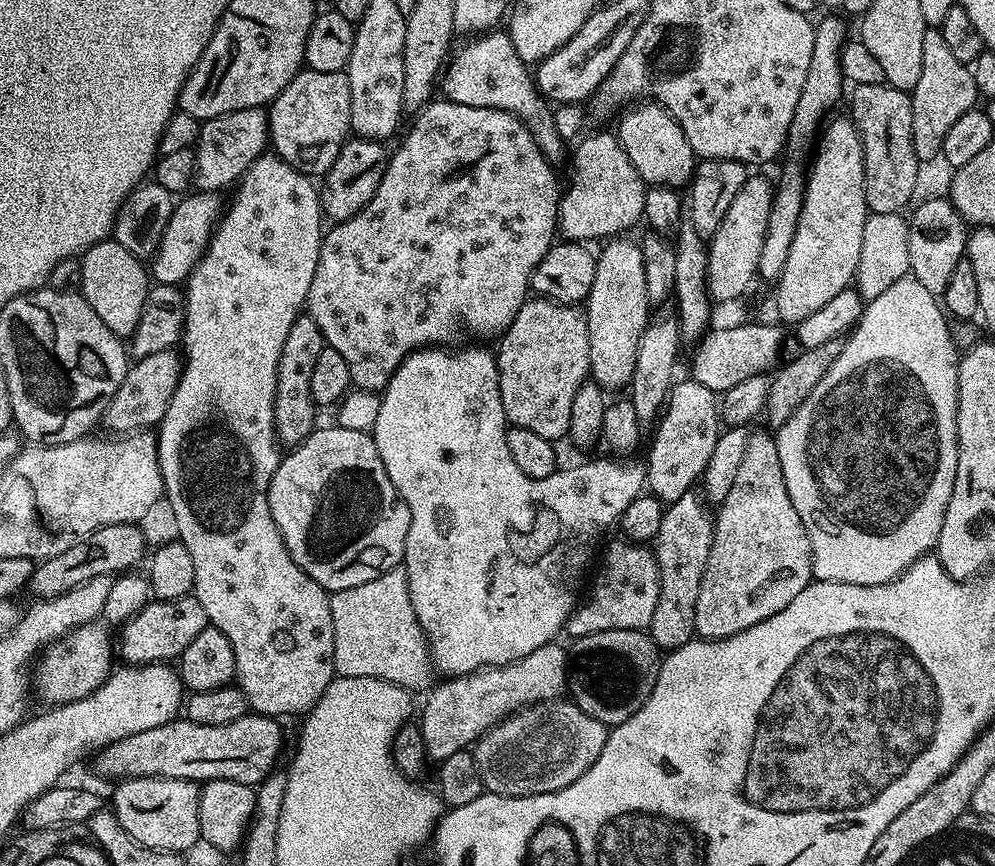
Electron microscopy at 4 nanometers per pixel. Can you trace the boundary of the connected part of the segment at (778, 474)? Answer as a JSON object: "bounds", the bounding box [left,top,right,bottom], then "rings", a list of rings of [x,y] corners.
{"bounds":[694,431,814,640],"rings":[[[753,431],[746,446],[746,454],[742,457],[738,474],[735,475],[734,486],[730,489],[730,494],[726,495],[724,501],[718,505],[718,511],[714,516],[714,527],[712,529],[712,545],[710,546],[710,562],[706,562],[706,574],[702,574],[702,590],[698,590],[698,606],[694,614],[696,623],[696,636],[705,640],[725,640],[728,636],[738,634],[742,630],[750,630],[750,626],[758,626],[766,618],[778,614],[778,610],[786,610],[798,594],[811,584],[814,577],[812,575],[812,547],[810,538],[806,534],[806,526],[802,526],[802,518],[798,518],[798,510],[794,510],[794,502],[790,502],[790,494],[786,490],[786,478],[782,478],[782,462],[778,462],[778,450],[776,449],[776,437],[771,431]]]}

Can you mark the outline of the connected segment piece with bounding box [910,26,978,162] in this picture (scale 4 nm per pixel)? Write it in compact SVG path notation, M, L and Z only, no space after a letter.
M928 26L922 38L922 78L910 93L914 110L914 150L921 162L928 162L931 156L939 157L944 147L946 134L962 114L977 107L978 93L969 65L958 62L946 38L942 38L939 27Z

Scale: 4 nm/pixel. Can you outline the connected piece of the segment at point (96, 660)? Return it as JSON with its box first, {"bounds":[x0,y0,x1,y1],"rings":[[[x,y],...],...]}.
{"bounds":[37,622,114,705],"rings":[[[89,622],[83,628],[76,628],[60,641],[51,644],[41,653],[37,661],[38,692],[49,705],[69,704],[90,695],[113,671],[114,636],[104,628],[95,628]]]}

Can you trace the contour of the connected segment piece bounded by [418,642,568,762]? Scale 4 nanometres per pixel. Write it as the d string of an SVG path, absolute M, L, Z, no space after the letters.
M553 642L538 646L534 654L526 654L526 658L521 660L485 666L467 676L454 676L443 682L445 684L436 684L427 693L429 696L424 704L424 713L418 716L424 750L427 759L433 762L471 749L480 736L486 734L486 730L518 709L541 704L543 700L557 699L565 691L568 682L568 653L565 645Z

